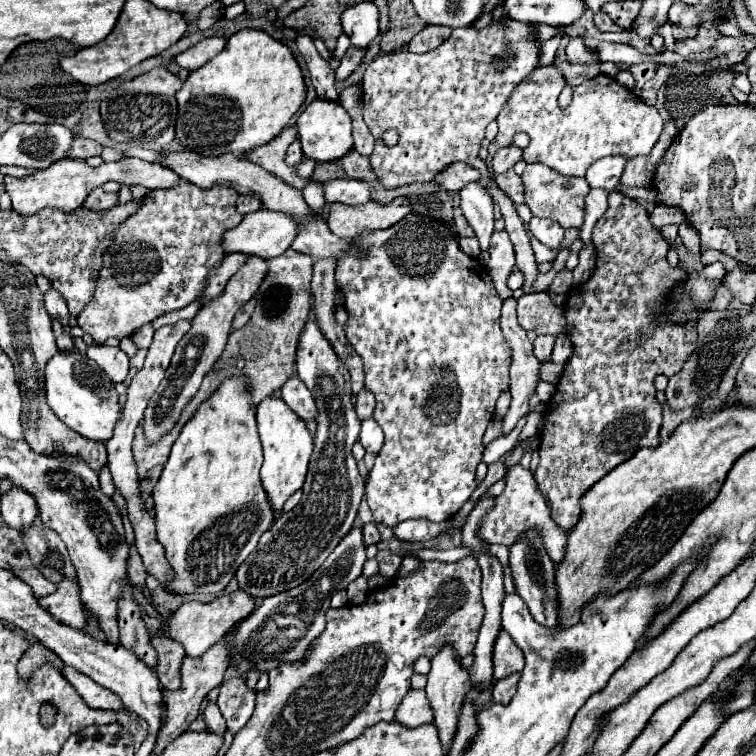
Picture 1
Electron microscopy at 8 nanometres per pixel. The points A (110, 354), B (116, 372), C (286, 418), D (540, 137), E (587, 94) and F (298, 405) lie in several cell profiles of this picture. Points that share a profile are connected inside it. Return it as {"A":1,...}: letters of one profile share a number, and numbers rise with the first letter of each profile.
{"A":1,"B":1,"C":2,"D":3,"E":3,"F":4}

